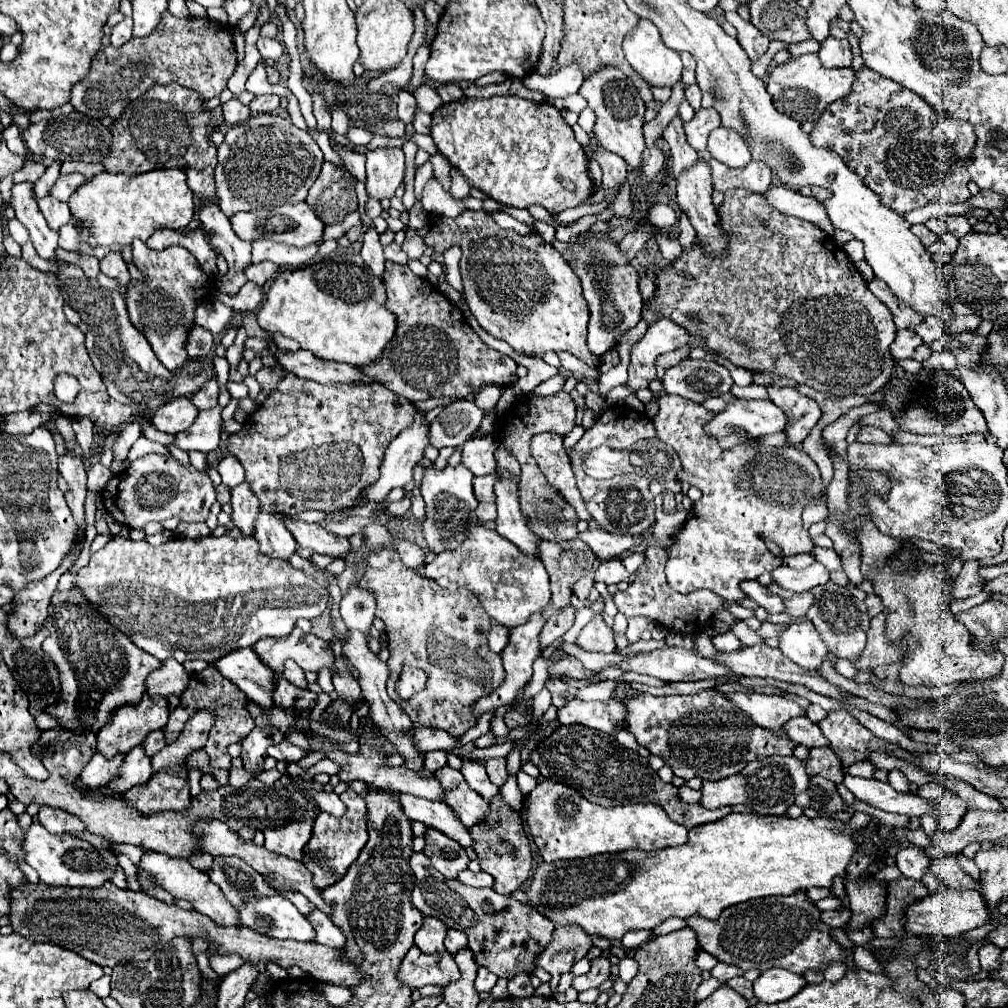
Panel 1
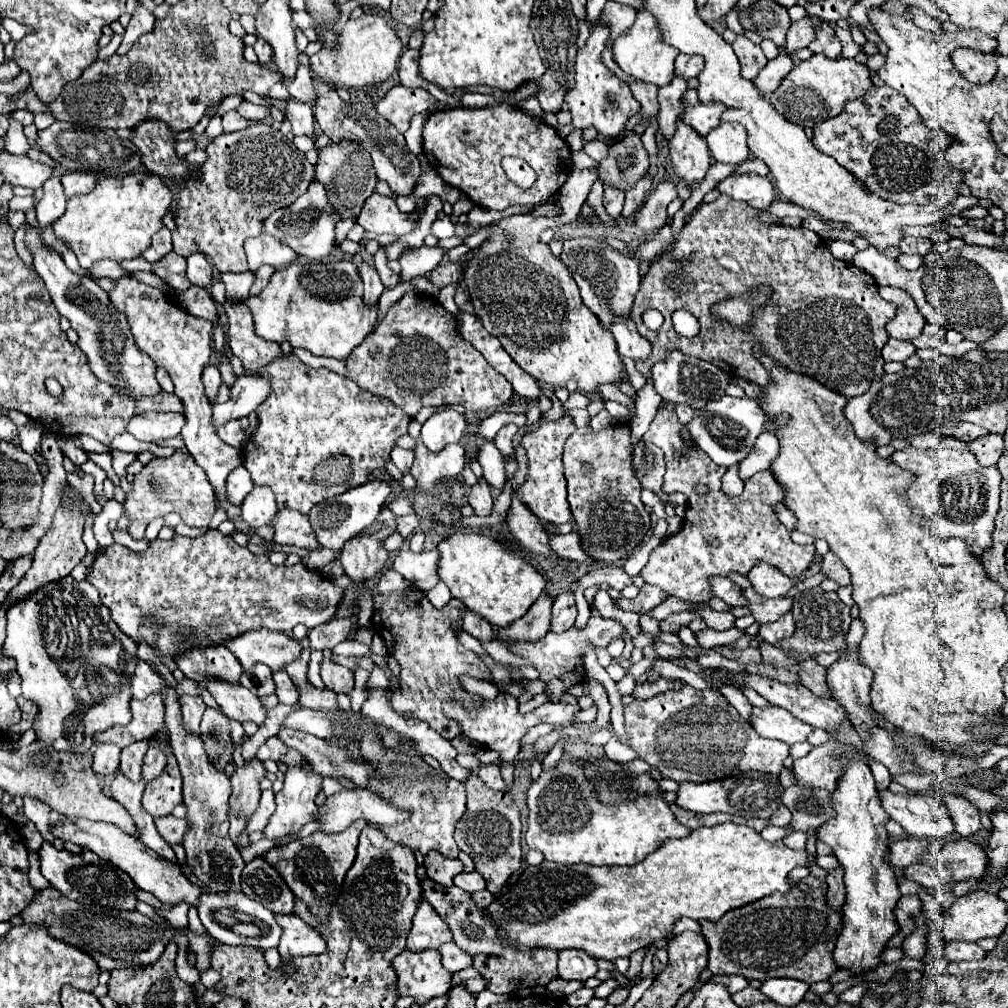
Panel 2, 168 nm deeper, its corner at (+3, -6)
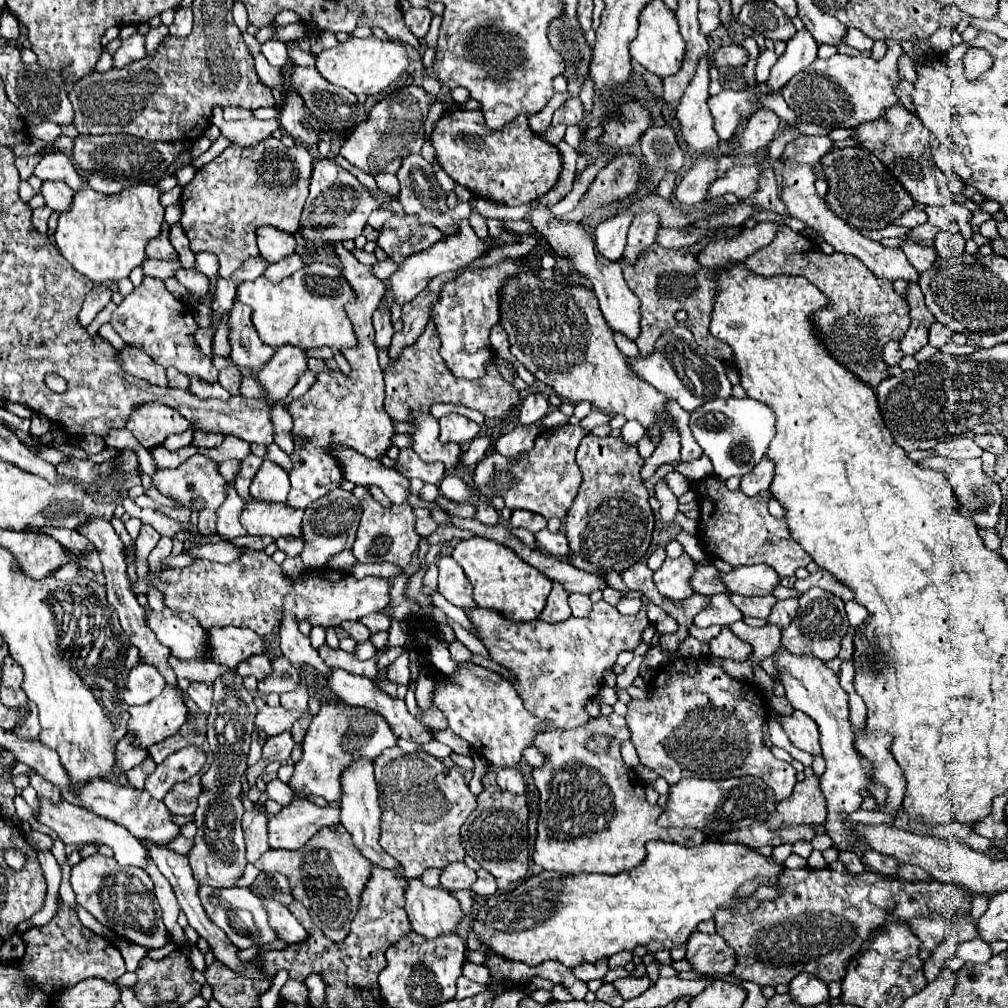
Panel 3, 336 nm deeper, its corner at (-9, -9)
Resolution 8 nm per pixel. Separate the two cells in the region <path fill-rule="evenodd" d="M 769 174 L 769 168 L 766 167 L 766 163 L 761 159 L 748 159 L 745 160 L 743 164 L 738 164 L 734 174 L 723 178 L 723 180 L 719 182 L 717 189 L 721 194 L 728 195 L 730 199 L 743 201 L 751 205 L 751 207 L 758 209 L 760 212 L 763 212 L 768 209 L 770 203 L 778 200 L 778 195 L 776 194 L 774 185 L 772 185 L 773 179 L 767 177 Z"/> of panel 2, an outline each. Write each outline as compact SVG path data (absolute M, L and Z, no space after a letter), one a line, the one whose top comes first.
M752 158L745 160L743 164L738 164L737 170L734 174L756 173L757 175L767 176L770 174L769 168L766 163L759 158Z
M756 173L732 174L718 184L718 191L730 199L743 201L760 212L766 211L769 204L778 200L773 179Z

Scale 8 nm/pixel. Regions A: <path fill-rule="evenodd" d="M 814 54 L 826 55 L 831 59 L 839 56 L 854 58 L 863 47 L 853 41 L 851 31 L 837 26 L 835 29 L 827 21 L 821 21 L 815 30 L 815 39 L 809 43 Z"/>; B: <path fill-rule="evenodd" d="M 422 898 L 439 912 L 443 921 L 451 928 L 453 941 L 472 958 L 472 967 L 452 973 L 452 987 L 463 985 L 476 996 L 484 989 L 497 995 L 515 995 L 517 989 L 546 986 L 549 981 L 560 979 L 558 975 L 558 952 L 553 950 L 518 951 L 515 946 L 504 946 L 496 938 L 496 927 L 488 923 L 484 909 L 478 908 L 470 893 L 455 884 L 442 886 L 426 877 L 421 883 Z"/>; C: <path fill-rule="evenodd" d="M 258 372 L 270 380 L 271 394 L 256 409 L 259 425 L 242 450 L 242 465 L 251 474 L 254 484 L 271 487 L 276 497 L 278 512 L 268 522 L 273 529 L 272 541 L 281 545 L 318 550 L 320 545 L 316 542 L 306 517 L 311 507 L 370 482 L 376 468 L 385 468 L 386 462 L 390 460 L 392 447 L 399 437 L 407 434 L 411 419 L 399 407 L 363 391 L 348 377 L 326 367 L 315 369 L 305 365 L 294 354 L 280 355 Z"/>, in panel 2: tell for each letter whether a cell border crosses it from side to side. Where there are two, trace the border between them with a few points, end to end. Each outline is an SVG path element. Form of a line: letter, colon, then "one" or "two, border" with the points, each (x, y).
A: two, border (834, 29), (834, 35), (840, 42), (842, 55)
B: two, border (472, 967), (485, 980), (486, 988)
C: two, border (278, 510), (291, 508), (305, 515)

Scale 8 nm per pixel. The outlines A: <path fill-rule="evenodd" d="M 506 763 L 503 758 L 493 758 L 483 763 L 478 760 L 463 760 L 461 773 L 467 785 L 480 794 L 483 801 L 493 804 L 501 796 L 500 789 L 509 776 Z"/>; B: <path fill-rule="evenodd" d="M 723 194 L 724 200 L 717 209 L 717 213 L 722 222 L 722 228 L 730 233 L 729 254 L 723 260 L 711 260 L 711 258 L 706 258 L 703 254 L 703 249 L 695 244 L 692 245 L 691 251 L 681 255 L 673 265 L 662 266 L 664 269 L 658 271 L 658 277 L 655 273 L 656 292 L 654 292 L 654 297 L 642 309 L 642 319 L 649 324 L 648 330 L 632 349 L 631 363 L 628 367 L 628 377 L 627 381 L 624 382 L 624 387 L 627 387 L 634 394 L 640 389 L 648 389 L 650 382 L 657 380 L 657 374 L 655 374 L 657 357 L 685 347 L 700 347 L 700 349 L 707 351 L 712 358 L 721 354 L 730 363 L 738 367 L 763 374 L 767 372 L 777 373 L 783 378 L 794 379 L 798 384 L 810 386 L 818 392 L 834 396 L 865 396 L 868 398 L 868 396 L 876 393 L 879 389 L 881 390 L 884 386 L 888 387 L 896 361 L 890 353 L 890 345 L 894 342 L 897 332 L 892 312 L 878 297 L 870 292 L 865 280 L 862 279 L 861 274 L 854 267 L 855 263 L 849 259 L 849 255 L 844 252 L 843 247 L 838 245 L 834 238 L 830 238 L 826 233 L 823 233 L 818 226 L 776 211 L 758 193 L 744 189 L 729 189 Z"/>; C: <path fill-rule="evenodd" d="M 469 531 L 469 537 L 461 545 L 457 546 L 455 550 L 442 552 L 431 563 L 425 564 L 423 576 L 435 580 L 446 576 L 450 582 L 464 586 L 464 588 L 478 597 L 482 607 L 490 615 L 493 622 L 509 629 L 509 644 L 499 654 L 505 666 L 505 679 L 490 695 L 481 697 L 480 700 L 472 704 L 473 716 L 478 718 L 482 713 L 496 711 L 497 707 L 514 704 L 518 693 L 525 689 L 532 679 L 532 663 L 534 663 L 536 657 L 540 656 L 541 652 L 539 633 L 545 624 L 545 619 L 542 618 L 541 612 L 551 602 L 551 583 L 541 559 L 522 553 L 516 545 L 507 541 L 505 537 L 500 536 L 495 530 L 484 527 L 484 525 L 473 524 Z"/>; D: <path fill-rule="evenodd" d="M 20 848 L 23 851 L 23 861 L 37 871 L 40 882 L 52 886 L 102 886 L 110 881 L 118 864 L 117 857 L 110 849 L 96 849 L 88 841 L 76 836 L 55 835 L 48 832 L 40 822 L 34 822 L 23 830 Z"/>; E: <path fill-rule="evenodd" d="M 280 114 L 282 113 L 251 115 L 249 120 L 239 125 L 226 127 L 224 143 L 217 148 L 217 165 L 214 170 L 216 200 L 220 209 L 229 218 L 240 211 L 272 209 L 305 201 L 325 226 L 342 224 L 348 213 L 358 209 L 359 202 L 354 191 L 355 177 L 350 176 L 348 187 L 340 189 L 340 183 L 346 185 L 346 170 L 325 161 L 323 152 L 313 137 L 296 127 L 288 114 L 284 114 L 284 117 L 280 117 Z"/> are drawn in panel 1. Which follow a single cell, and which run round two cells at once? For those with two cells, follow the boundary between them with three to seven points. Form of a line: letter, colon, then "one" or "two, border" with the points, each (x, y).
A: two, border (483, 763), (487, 776), (500, 787)
B: two, border (649, 324), (660, 316), (669, 317), (688, 330), (698, 333), (719, 353)
C: two, border (540, 613), (536, 612), (524, 624), (519, 624), (509, 629)
D: one
E: two, border (325, 161), (321, 165), (315, 181), (309, 187), (305, 200)

